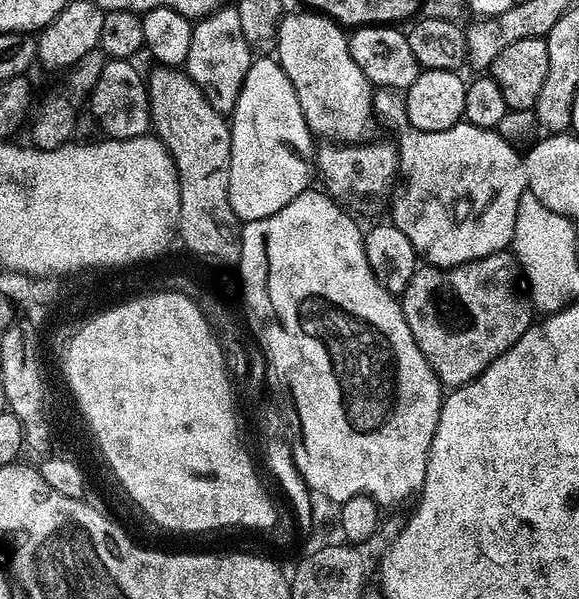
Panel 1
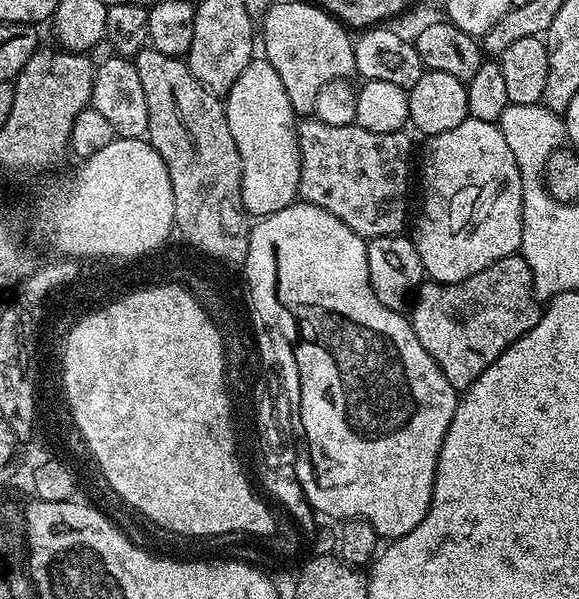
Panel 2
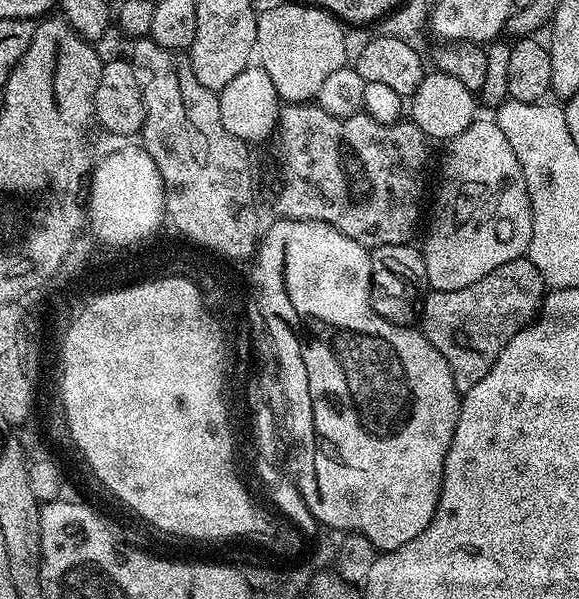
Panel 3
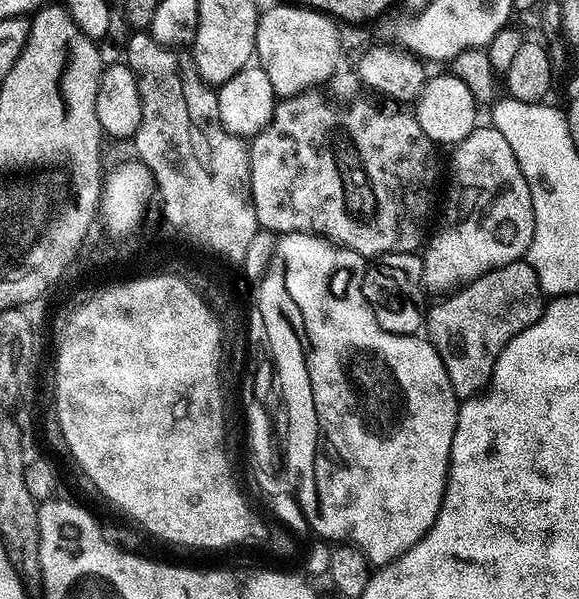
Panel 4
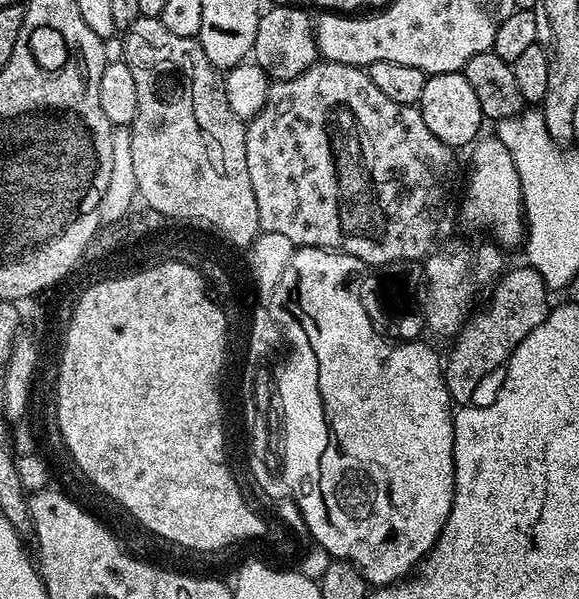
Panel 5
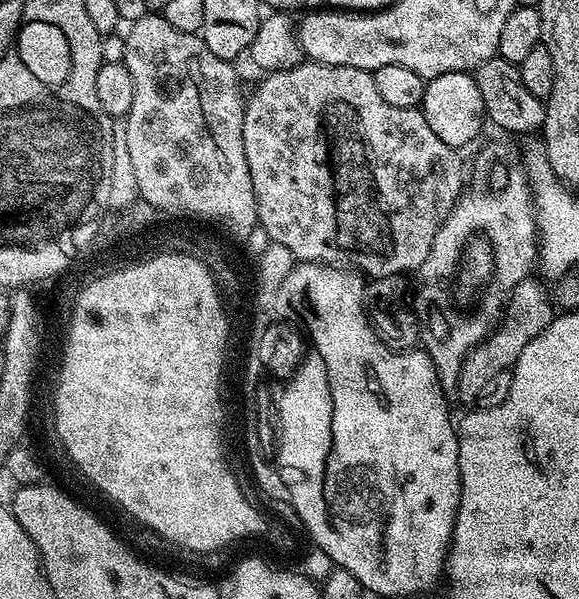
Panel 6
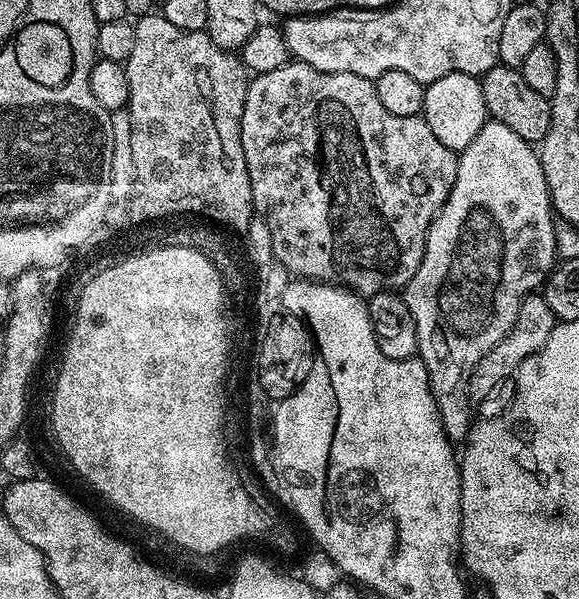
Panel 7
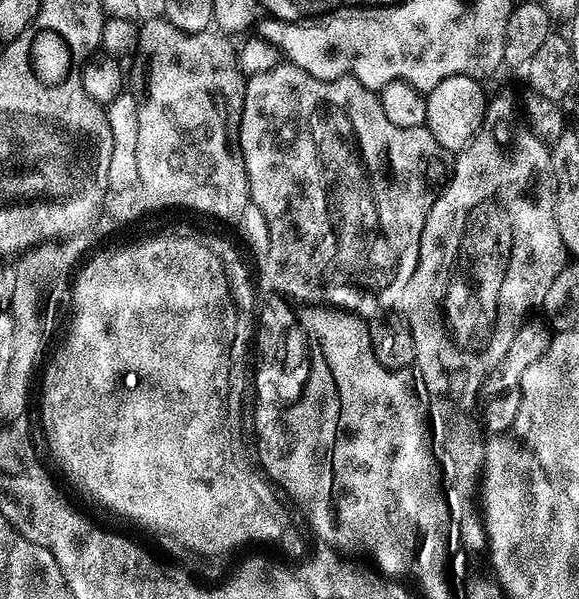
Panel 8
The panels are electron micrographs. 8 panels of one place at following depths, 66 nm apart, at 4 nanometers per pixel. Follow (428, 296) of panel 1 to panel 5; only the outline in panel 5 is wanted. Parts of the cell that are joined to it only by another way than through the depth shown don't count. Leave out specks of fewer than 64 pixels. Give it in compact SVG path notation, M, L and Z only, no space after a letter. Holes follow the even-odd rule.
M531 266L523 267L509 267L505 271L496 281L483 307L464 321L460 333L451 341L452 349L448 356L446 352L446 363L443 365L444 381L449 397L457 405L471 405L472 395L479 390L480 383L495 368L503 369L518 342L522 342L522 338L526 338L530 330L538 330L538 326L546 322L550 311L550 289Z

